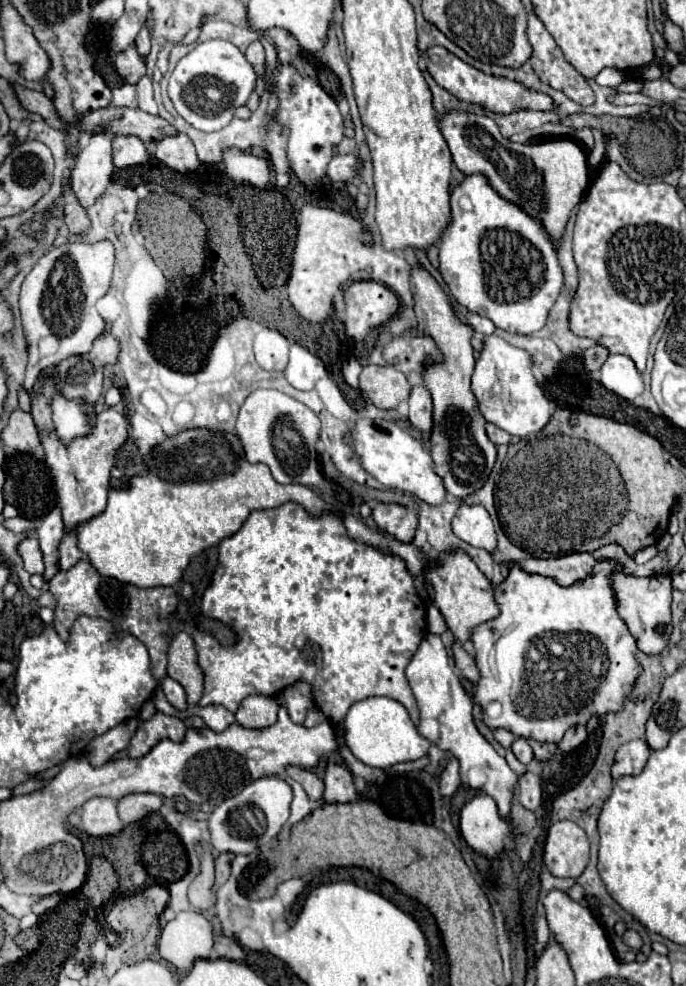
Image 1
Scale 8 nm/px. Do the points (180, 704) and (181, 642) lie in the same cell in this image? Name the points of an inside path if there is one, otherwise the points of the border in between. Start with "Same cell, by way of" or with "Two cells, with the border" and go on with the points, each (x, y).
Two cells, with the border (167, 676), (170, 676), (183, 686), (187, 693), (188, 706)

